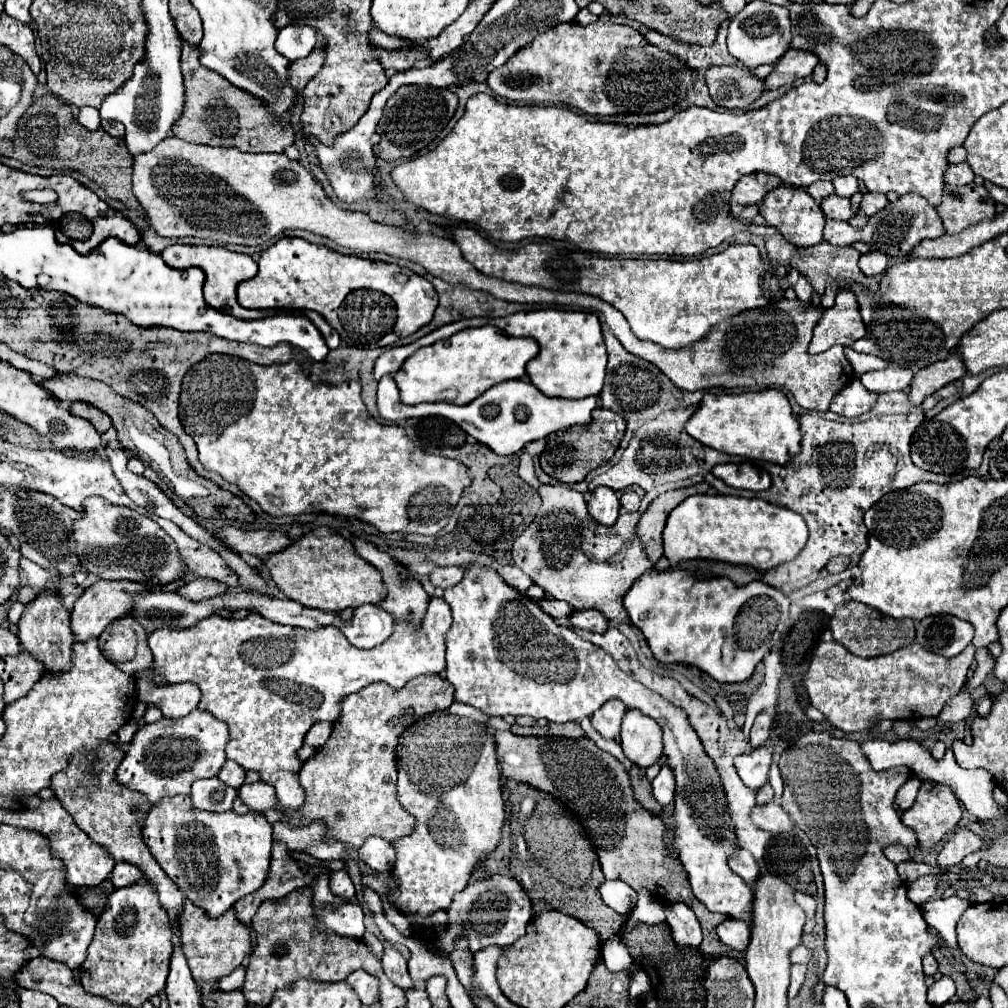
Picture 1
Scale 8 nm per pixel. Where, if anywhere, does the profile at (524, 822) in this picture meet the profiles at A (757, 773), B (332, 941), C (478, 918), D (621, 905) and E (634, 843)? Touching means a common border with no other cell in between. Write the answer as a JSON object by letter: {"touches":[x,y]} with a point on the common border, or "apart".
{"A":"apart","B":"apart","C":{"touches":[525,892]},"D":{"touches":[606,904]},"E":{"touches":[589,840]}}

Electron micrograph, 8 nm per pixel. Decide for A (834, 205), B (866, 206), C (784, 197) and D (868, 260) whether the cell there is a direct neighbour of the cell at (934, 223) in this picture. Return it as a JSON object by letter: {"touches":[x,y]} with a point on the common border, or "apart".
{"A":{"touches":[836,219]},"B":{"touches":[880,210]},"C":{"touches":[823,228]},"D":{"touches":[881,252]}}

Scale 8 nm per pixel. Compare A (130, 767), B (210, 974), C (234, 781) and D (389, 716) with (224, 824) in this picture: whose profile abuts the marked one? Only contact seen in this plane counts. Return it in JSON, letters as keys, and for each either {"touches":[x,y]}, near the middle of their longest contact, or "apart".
{"A":{"touches":[171,797]},"B":{"touches":[205,910]},"C":"apart","D":{"touches":[257,811]}}

